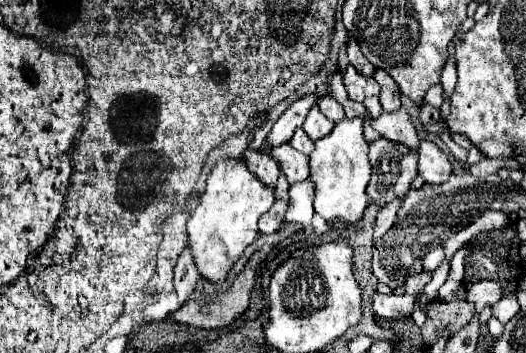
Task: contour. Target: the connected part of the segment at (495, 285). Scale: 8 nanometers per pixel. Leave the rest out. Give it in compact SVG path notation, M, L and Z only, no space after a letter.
M494 279L472 283L466 291L466 301L474 303L477 315L486 305L494 305L500 299L502 299L502 289L500 283Z

